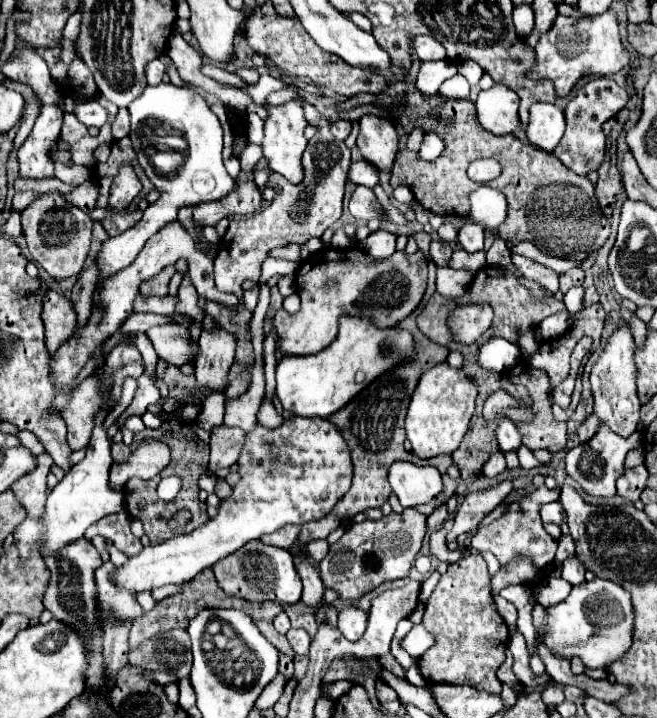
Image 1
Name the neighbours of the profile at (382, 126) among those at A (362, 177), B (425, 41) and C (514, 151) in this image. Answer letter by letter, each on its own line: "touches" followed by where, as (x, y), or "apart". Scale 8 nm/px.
A: touches (371, 163)
B: apart
C: touches (396, 153)

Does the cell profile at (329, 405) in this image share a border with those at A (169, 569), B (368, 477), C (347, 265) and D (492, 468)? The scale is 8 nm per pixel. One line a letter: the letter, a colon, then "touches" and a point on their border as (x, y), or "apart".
A: touches (311, 416)
B: touches (386, 371)
C: touches (337, 333)
D: apart

